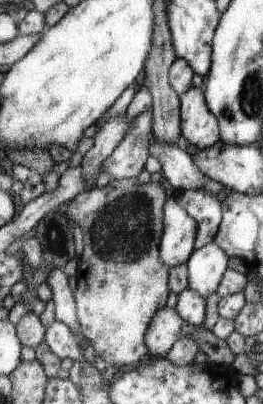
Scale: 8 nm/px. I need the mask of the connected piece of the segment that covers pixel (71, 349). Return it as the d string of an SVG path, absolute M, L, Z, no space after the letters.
M55 319L53 323L45 325L43 340L48 344L52 353L61 360L70 357L74 362L81 361L77 337L67 324Z

